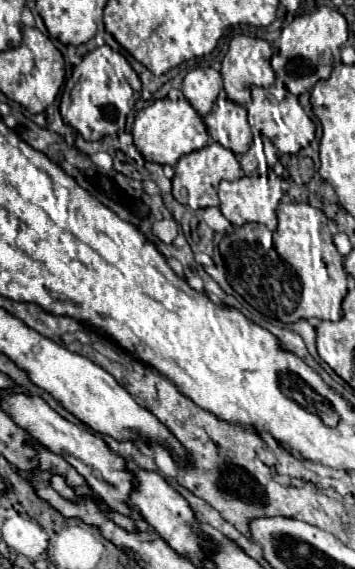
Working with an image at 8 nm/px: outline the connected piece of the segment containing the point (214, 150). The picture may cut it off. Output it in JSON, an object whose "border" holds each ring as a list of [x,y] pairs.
{"border":[[[211,142],[205,148],[179,158],[179,162],[175,166],[175,176],[173,176],[173,196],[179,200],[179,203],[192,210],[219,206],[219,198],[217,198],[219,182],[221,180],[239,180],[241,176],[243,176],[243,172],[241,172],[241,166],[239,166],[235,154],[229,148],[223,148],[221,144]]]}

